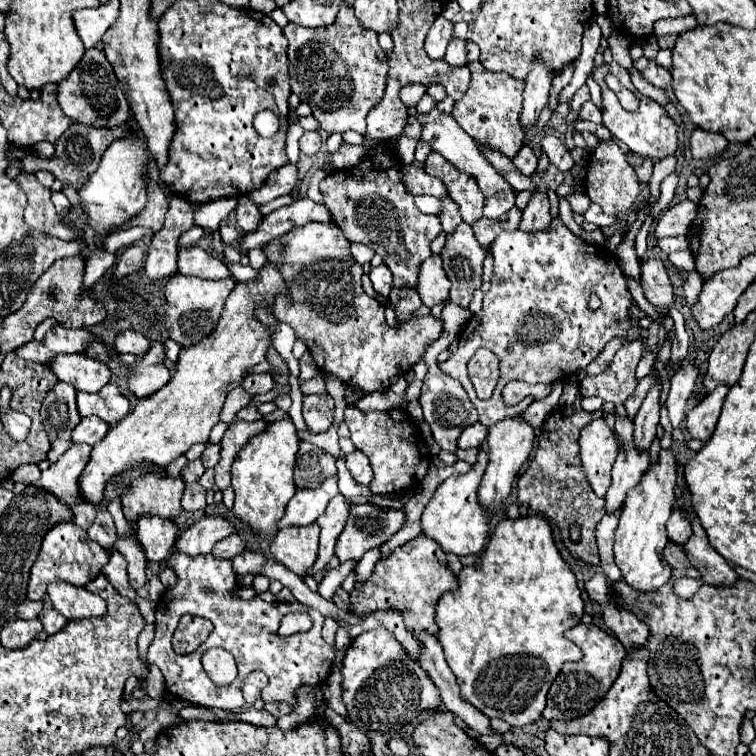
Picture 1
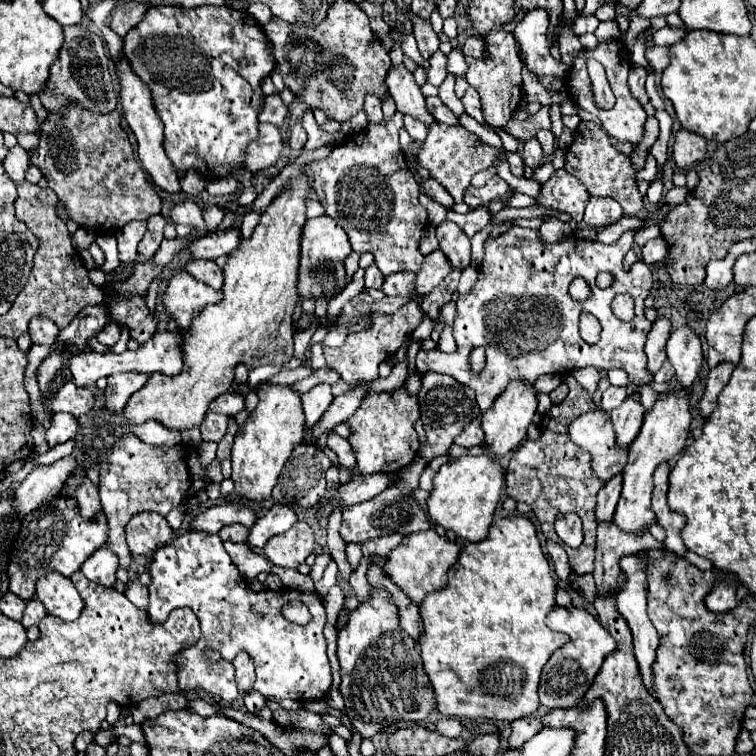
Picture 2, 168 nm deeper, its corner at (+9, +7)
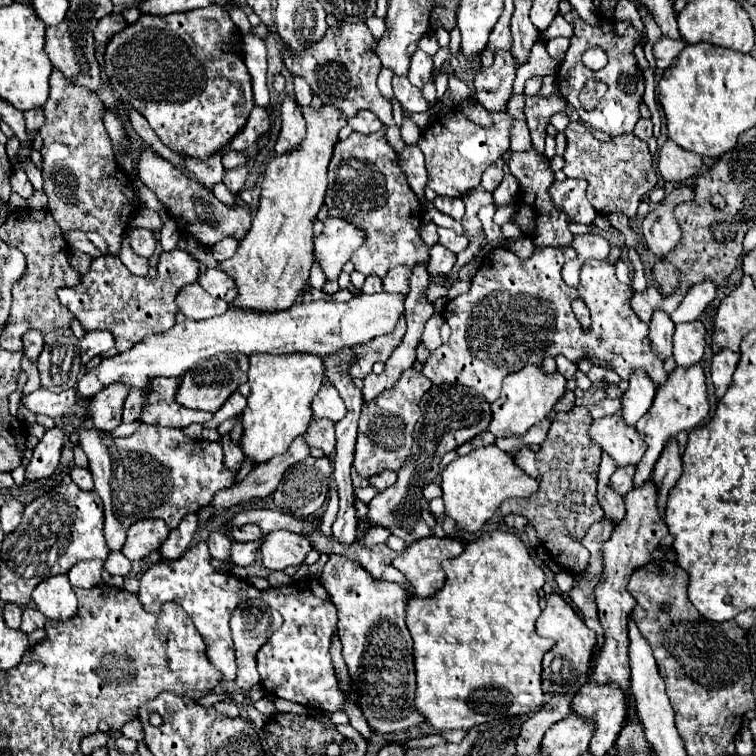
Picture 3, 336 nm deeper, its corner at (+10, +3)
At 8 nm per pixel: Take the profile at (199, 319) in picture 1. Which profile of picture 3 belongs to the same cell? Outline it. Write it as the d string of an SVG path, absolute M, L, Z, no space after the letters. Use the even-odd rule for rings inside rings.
M188 284L184 286L176 296L178 312L182 312L186 318L194 320L206 320L218 314L224 314L228 310L228 304L222 300L212 298L200 284Z

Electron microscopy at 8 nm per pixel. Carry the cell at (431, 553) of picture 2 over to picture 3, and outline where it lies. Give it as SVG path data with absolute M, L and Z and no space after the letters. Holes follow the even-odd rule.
M428 536L408 544L408 548L394 558L394 568L412 584L414 596L426 598L434 596L444 586L442 560L460 556L462 552L464 542L458 538Z

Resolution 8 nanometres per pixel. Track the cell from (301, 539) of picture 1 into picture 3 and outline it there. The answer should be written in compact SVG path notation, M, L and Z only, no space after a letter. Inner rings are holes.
M270 532L260 548L262 564L268 570L284 570L288 566L300 566L306 554L312 550L310 540L294 532Z

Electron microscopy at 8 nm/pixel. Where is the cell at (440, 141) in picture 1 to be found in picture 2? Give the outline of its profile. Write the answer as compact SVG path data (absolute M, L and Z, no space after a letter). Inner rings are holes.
M403 63L389 68L385 82L387 82L391 98L395 100L399 112L419 118L427 124L435 122L435 118L429 114L429 110L425 106L425 96L419 92L413 72L409 72Z

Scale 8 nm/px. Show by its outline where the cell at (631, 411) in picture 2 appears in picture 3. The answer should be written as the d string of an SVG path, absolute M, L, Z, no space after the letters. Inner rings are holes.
M636 370L630 376L630 386L622 396L622 420L628 426L636 426L636 422L648 412L652 406L656 388L646 372Z

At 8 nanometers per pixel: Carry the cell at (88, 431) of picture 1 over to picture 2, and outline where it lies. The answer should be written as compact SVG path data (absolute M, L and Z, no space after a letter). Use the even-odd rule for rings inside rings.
M63 412L53 414L53 422L51 422L49 430L47 430L47 444L49 444L49 448L53 448L57 444L63 444L69 438L75 438L77 430L79 430L79 426L77 426L75 416L63 414Z

